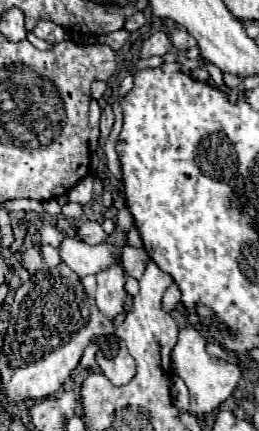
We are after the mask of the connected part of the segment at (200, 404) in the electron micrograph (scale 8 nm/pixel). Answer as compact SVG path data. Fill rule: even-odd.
M185 325L179 329L177 345L171 351L171 371L175 375L179 375L185 381L185 385L189 387L191 411L195 415L205 415L205 413L211 413L213 409L217 409L227 397L231 397L233 389L241 381L241 369L233 363L211 357L207 353L205 335L199 329L195 329L193 325Z

